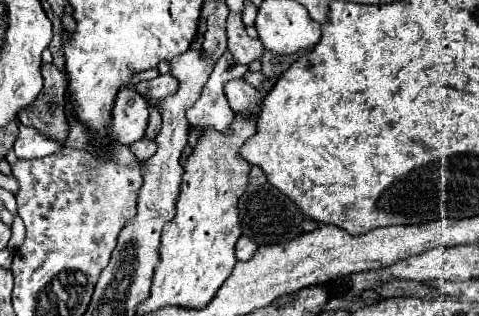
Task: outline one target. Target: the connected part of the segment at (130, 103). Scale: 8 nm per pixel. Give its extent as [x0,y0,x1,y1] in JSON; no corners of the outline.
[107,88,149,144]

